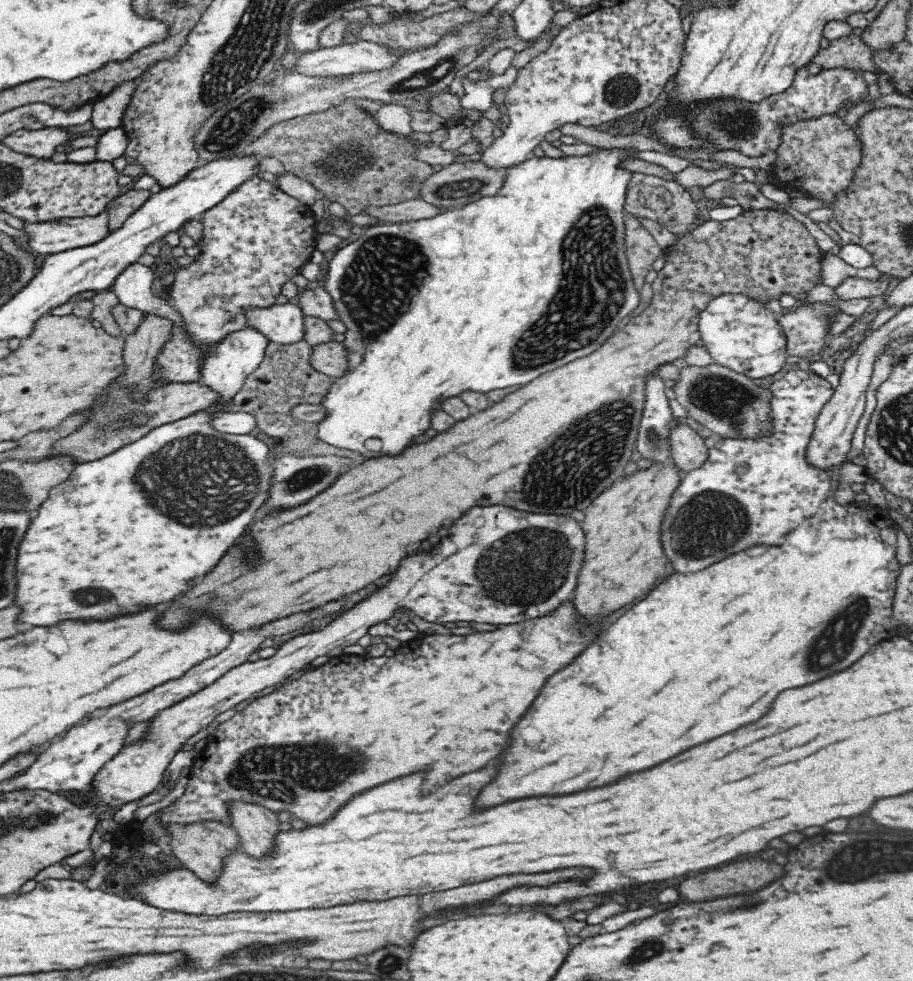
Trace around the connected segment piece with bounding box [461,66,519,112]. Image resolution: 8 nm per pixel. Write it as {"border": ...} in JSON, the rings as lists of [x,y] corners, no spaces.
{"border":[[[510,66],[504,74],[483,81],[474,81],[465,75],[462,78],[464,96],[461,98],[461,105],[470,110],[486,112],[493,104],[495,91],[502,88],[506,90],[515,81],[518,71]]]}

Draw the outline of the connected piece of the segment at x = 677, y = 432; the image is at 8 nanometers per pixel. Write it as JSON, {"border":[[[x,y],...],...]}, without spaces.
{"border":[[[677,419],[671,426],[669,445],[676,466],[686,472],[700,468],[708,456],[709,449],[704,443],[704,438],[689,425],[680,423]]]}

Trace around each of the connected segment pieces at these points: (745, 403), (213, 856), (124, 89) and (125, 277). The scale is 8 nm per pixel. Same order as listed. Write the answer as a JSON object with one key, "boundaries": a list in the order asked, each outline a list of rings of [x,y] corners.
{"boundaries":[[[[712,363],[708,366],[690,366],[679,368],[676,384],[672,388],[676,400],[686,410],[687,414],[714,432],[714,436],[730,438],[759,439],[771,433],[771,418],[769,418],[769,400],[771,392],[753,384],[749,376],[734,372],[732,369]]],[[[208,821],[199,823],[190,823],[187,825],[178,825],[172,823],[167,828],[167,835],[169,836],[168,844],[172,848],[178,860],[188,866],[198,878],[212,882],[218,874],[220,874],[220,866],[222,866],[222,858],[232,852],[232,850],[240,849],[238,833],[232,826],[218,821]]],[[[136,80],[118,83],[106,96],[94,102],[92,126],[110,130],[122,126],[122,117],[136,88]]],[[[136,262],[118,275],[111,290],[120,304],[138,309],[143,314],[157,314],[161,318],[168,318],[172,324],[183,327],[184,317],[166,299],[160,299],[152,293],[153,281],[154,273],[150,268]]]]}

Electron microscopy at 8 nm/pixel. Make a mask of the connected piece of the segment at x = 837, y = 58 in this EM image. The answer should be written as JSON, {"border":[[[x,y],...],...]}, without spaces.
{"border":[[[850,34],[830,41],[828,48],[819,51],[812,61],[822,67],[822,70],[843,68],[852,71],[882,73],[871,62],[873,49],[860,36]]]}

